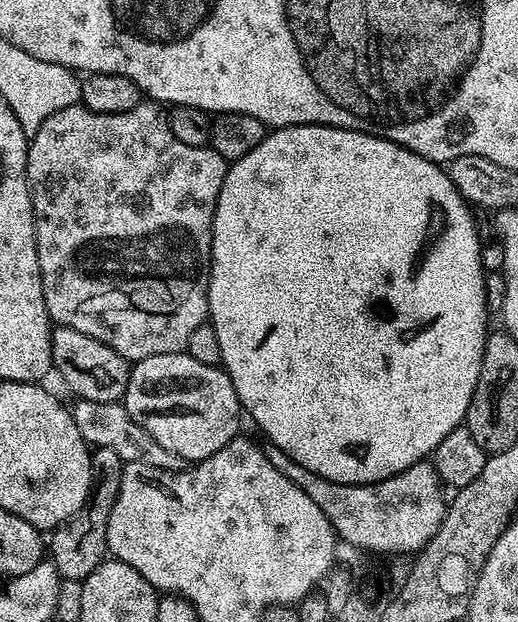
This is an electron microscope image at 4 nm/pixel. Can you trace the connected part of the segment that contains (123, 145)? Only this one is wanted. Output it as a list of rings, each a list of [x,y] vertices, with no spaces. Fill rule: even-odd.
[[[71,103],[64,107],[64,109],[55,111],[54,114],[50,115],[28,143],[28,190],[32,196],[32,215],[36,219],[38,267],[40,268],[42,291],[44,292],[44,302],[46,303],[46,311],[49,318],[56,325],[65,325],[74,331],[82,331],[82,335],[90,335],[94,339],[106,343],[114,351],[118,351],[118,355],[122,355],[130,363],[141,361],[150,355],[166,355],[167,353],[178,353],[187,350],[188,340],[194,332],[194,327],[203,325],[208,321],[208,267],[212,263],[212,224],[214,223],[214,211],[218,203],[218,191],[222,191],[222,183],[228,174],[228,167],[229,162],[224,161],[222,155],[218,155],[218,151],[214,151],[208,145],[189,147],[186,143],[178,143],[178,139],[174,139],[174,131],[170,131],[170,123],[168,122],[165,110],[156,103],[142,103],[138,107],[134,107],[134,111],[122,111],[122,115],[98,115],[86,108],[85,105]]]

